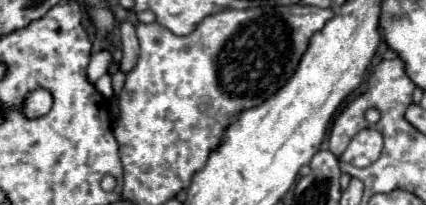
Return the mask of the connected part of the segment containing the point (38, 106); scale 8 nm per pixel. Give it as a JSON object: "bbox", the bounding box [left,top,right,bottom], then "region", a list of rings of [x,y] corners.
{"bbox":[22,87,52,119],"region":[[[42,87],[30,91],[22,101],[22,113],[28,119],[38,119],[46,115],[50,109],[52,109],[52,95],[48,93],[48,89]]]}

